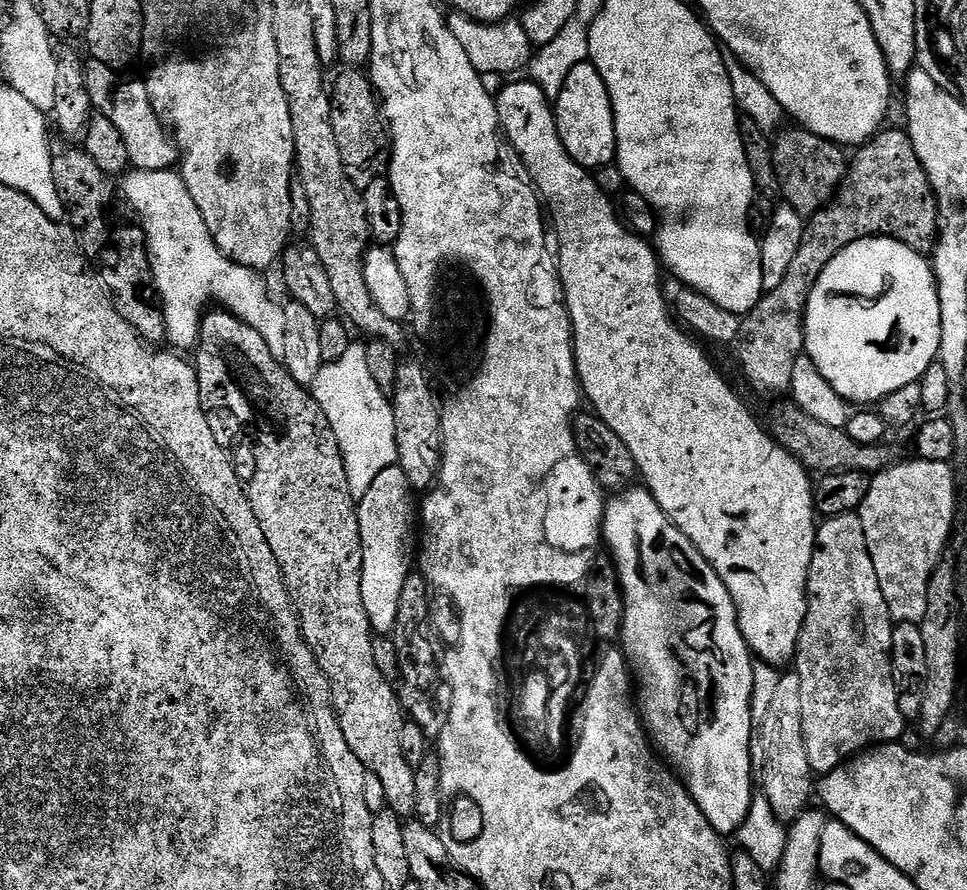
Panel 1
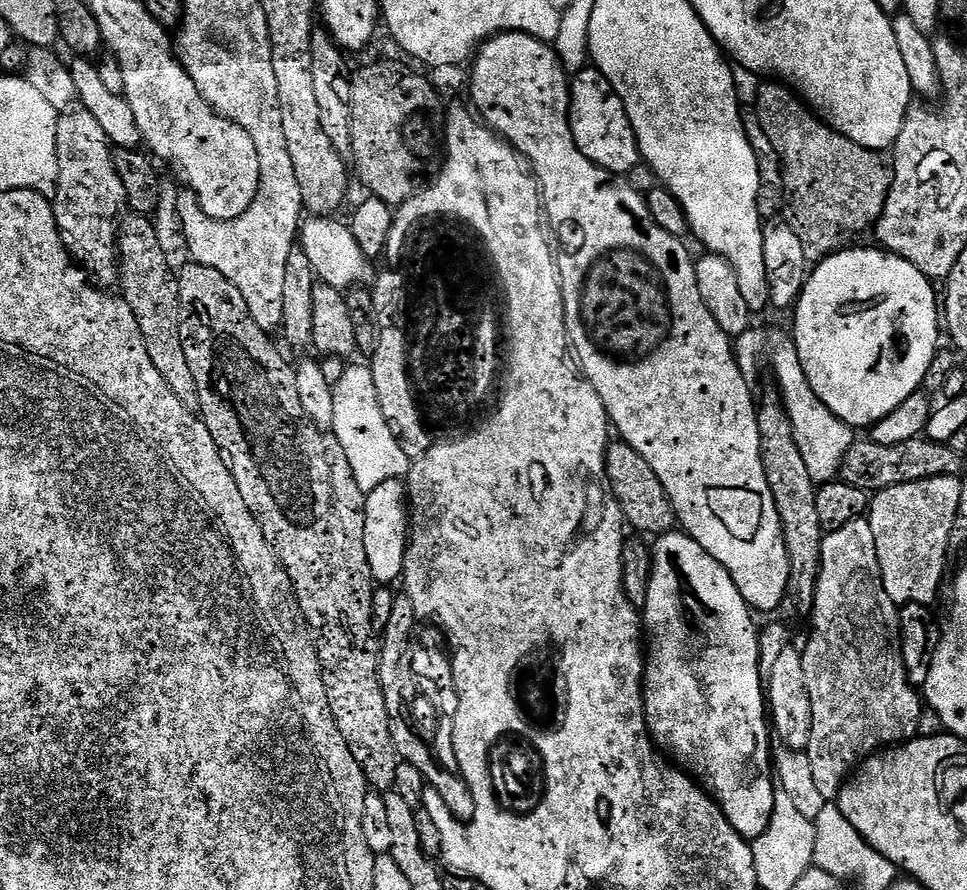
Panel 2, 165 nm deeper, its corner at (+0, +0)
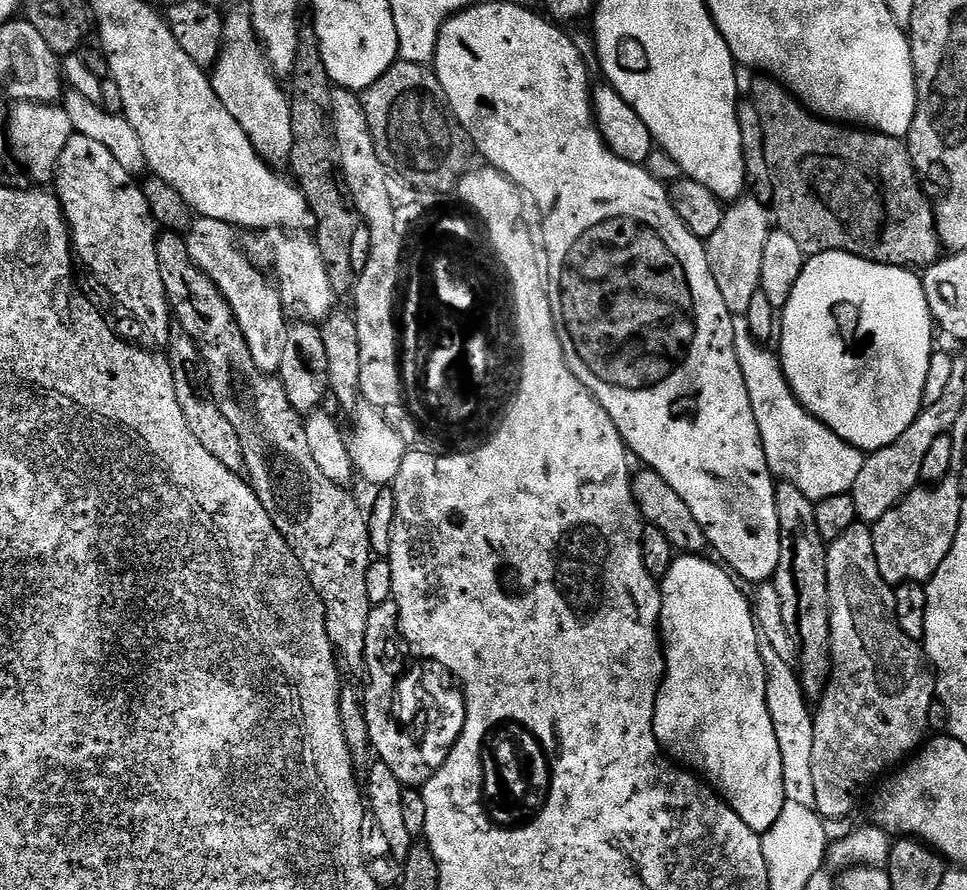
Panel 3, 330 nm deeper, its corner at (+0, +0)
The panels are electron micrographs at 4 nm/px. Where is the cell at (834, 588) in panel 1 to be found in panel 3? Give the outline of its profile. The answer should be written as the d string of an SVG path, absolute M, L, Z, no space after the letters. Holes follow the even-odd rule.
M863 522L850 526L846 534L827 545L827 550L832 676L824 697L815 705L812 721L814 802L816 811L824 820L847 820L859 806L864 791L866 796L881 777L903 765L925 743L930 732L930 706L937 699L936 673L924 652L923 643L906 638L902 626L898 626L896 593L878 570L871 527Z

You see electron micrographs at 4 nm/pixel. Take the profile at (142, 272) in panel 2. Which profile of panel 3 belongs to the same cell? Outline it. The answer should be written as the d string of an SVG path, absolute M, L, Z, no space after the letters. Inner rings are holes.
M183 334L173 335L166 359L174 374L174 388L178 394L178 402L182 406L182 412L186 414L186 422L194 438L198 438L198 442L202 442L202 446L206 446L206 450L210 450L210 454L214 454L214 458L222 462L222 466L226 466L234 473L243 473L244 459L242 446L238 442L238 430L234 430L233 423L220 413L220 407L212 399L206 387L205 377L202 375L200 353L192 339Z

